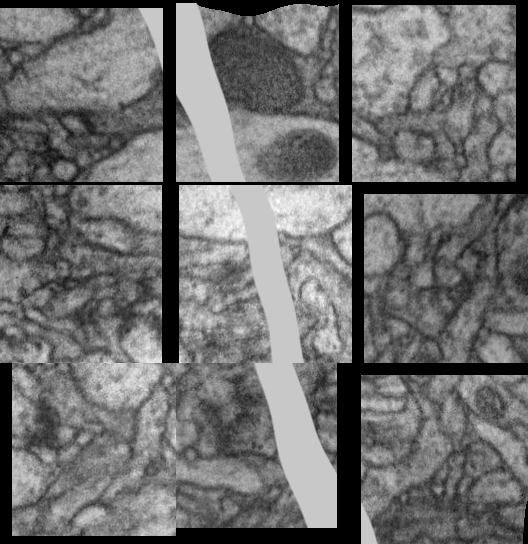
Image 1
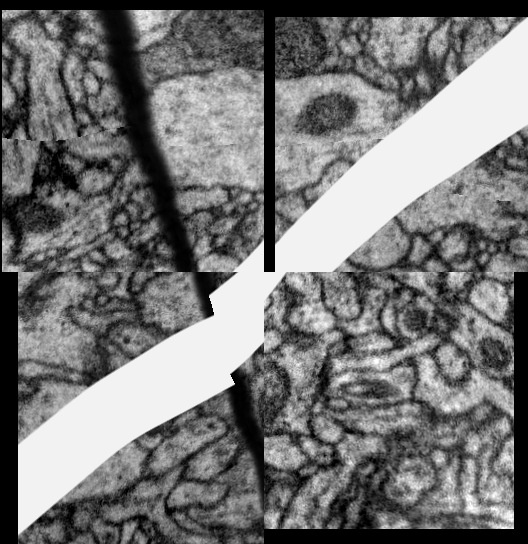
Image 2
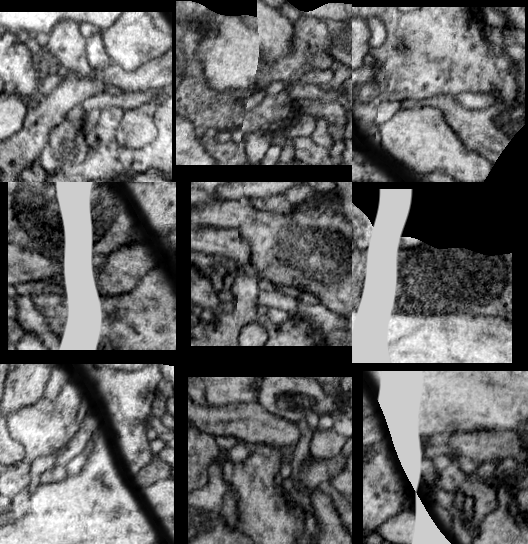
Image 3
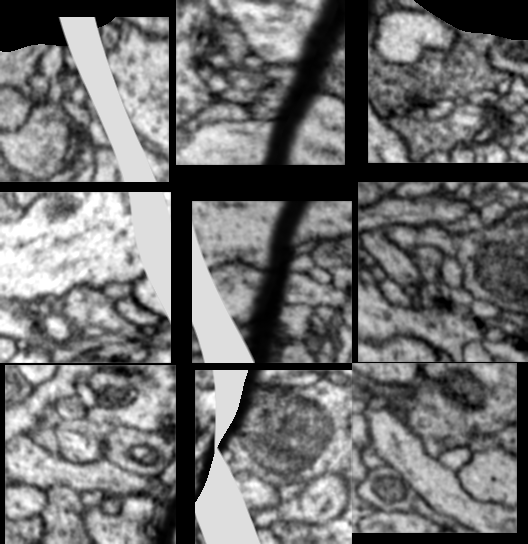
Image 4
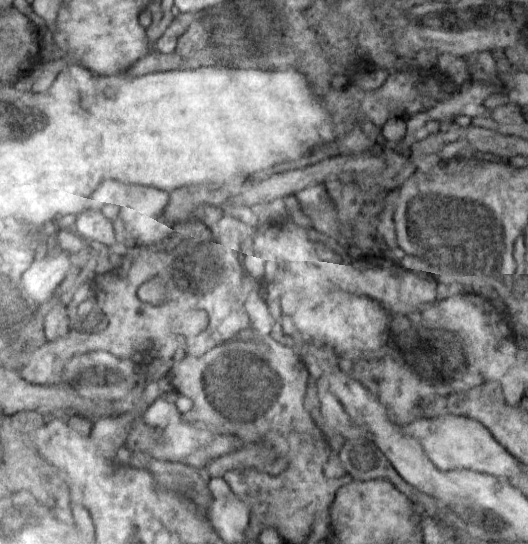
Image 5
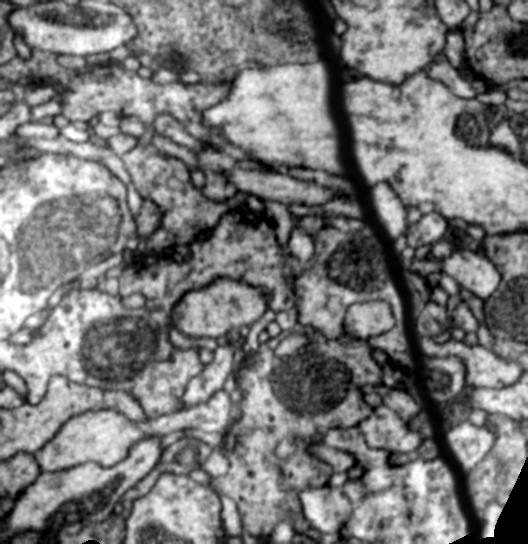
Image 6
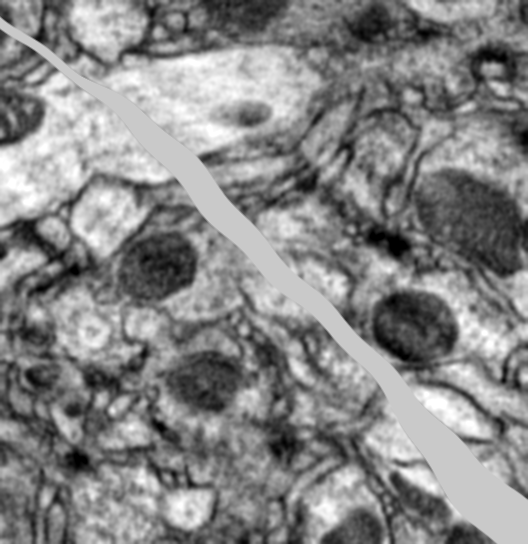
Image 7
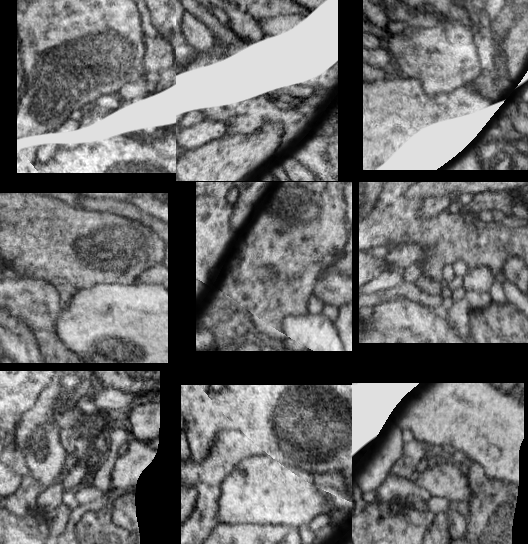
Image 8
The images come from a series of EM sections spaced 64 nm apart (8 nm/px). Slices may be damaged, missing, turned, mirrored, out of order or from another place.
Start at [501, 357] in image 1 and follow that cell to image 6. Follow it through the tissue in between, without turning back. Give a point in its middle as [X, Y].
[473, 273]

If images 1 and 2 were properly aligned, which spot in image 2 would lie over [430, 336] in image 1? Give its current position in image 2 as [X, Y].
[420, 290]

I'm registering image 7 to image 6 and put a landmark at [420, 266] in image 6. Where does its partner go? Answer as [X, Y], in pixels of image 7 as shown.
[55, 268]

